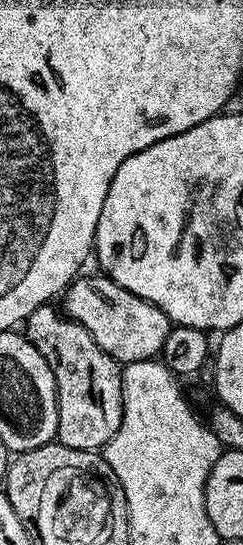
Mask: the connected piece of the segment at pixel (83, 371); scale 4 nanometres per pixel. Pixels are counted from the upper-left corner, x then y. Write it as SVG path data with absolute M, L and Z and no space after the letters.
M54 303L37 306L37 310L33 310L33 314L29 314L29 318L25 321L25 335L29 342L33 342L33 346L37 346L37 350L41 350L45 362L49 362L53 370L55 385L59 387L58 439L60 441L75 440L80 436L83 440L91 440L96 436L100 442L106 441L113 428L113 416L111 420L111 412L107 407L110 404L119 406L123 403L123 368L119 361L105 354L105 350L101 350L101 346L93 342L85 326L78 324L60 309L59 313L55 307Z

